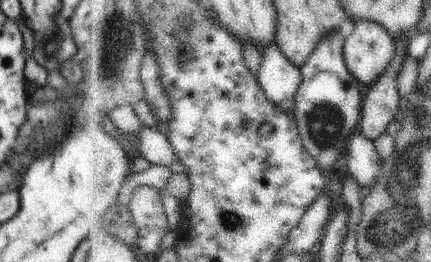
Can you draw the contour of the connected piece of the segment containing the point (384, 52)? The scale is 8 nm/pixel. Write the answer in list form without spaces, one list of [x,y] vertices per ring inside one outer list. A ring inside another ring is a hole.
[[[359,20],[349,26],[345,59],[365,90],[388,72],[397,52],[397,40],[383,24]]]

